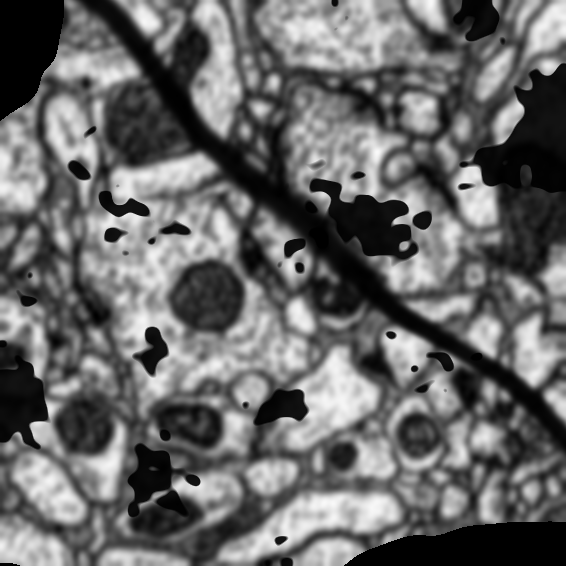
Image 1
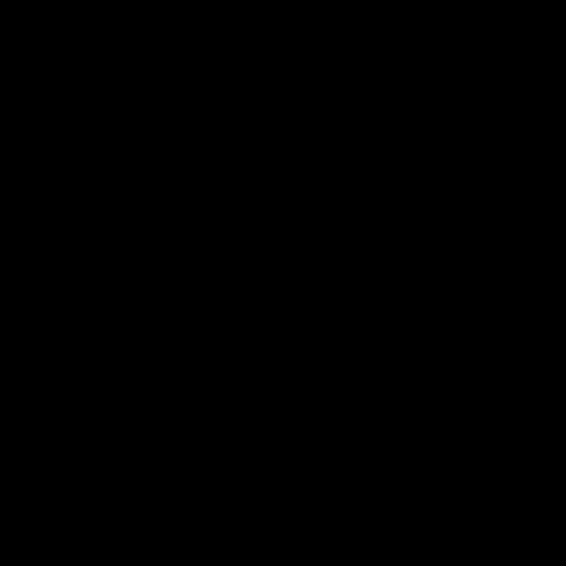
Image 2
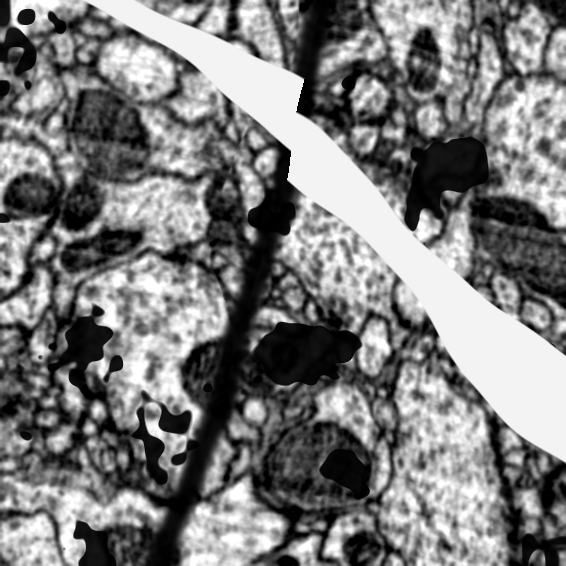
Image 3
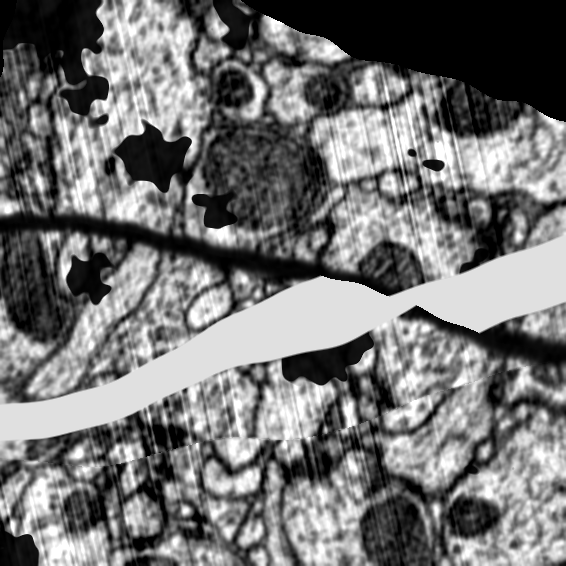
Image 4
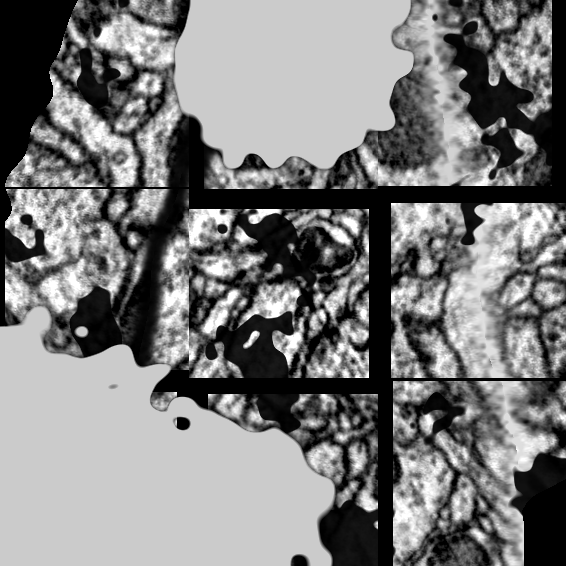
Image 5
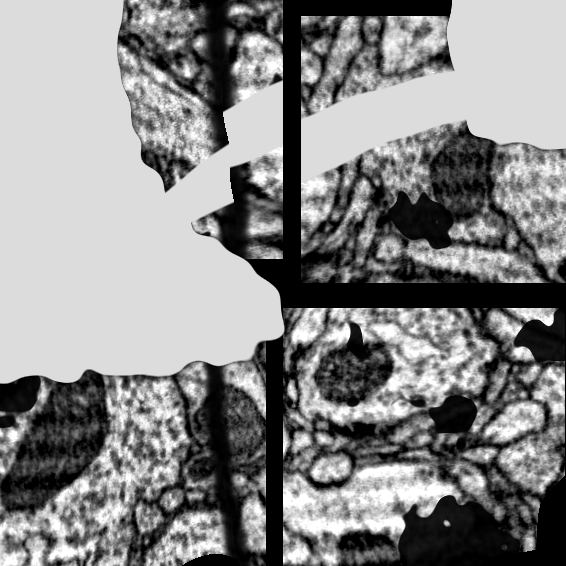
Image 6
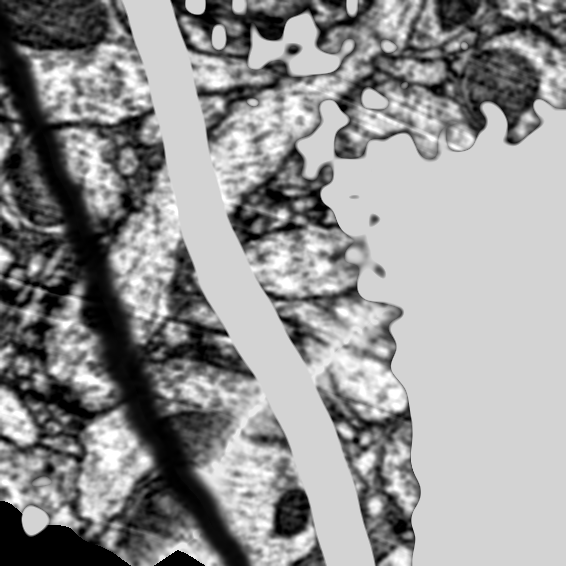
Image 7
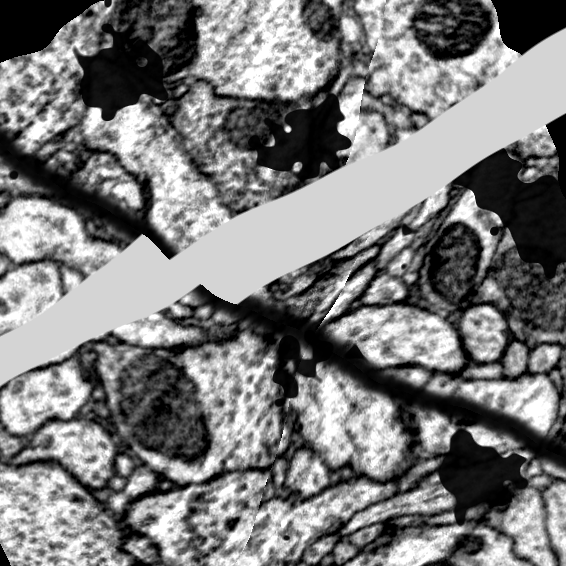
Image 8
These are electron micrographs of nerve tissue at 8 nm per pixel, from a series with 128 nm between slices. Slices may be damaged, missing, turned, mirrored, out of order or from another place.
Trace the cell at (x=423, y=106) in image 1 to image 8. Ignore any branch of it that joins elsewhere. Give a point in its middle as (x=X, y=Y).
(x=484, y=332)

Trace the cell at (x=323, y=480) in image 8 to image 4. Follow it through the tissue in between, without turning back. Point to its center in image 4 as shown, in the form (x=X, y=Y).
(x=117, y=296)

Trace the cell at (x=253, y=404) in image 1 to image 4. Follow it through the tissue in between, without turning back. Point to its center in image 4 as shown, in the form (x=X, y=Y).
(x=396, y=184)

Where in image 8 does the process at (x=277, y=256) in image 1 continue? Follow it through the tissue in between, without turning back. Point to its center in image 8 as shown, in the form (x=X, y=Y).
(x=361, y=339)

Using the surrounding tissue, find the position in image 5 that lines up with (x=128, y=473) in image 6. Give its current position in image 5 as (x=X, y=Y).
(x=515, y=74)

